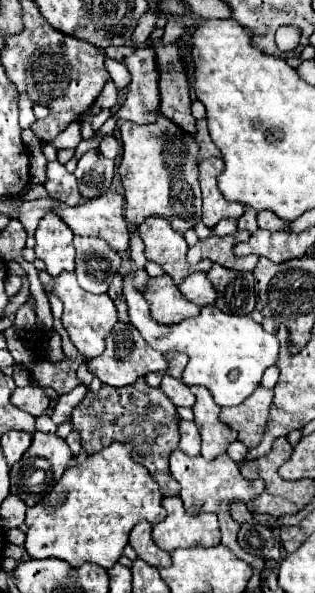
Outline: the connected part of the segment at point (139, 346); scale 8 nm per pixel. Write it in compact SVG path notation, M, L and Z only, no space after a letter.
M117 322L105 342L107 342L105 352L101 356L97 356L97 358L91 358L87 362L87 368L89 368L89 372L93 372L107 386L115 386L115 388L129 386L137 378L147 376L149 372L163 372L167 368L165 356L161 352L153 350L131 324Z

